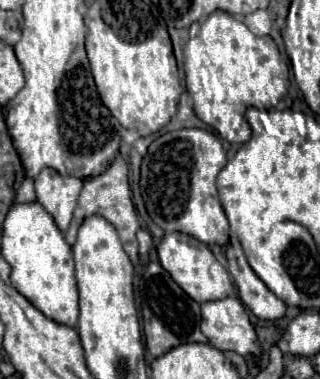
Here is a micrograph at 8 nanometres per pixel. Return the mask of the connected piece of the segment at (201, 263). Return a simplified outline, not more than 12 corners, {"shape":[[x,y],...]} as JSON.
{"shape":[[181,232],[157,246],[161,266],[193,300],[233,294],[227,268]]}

